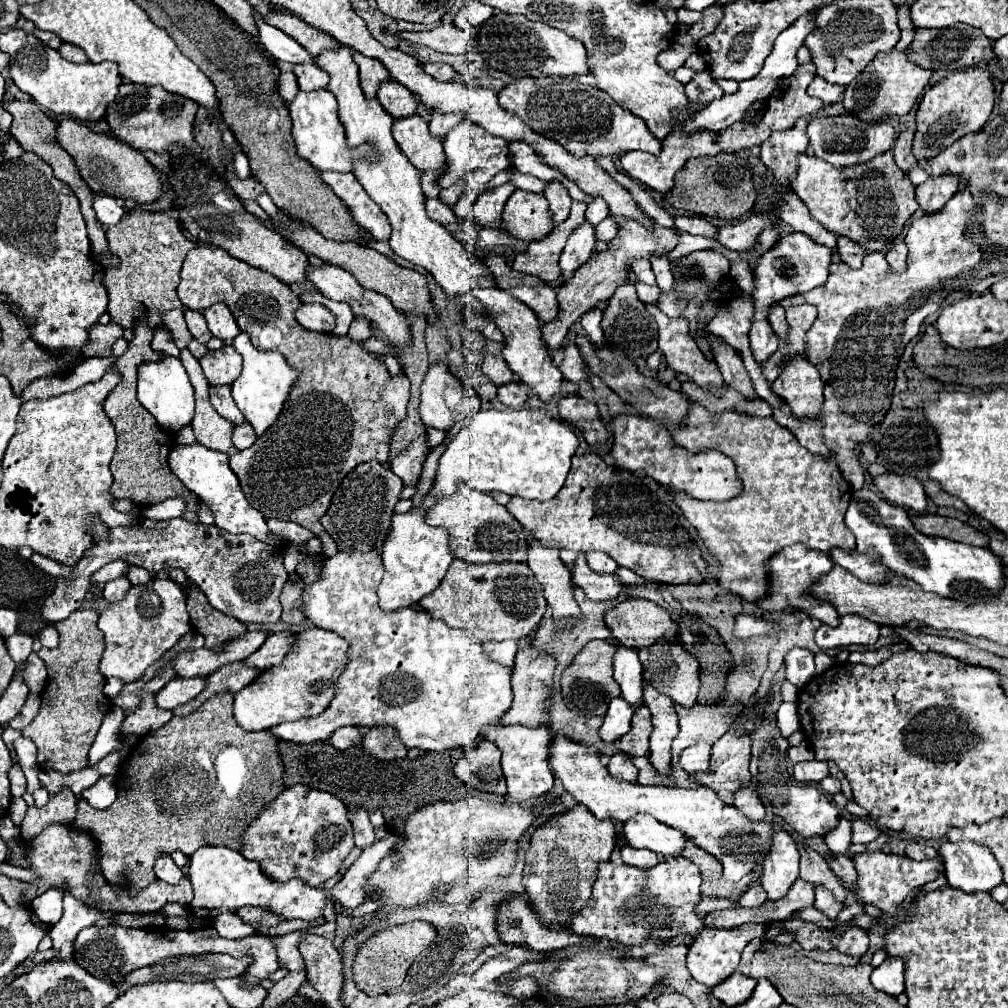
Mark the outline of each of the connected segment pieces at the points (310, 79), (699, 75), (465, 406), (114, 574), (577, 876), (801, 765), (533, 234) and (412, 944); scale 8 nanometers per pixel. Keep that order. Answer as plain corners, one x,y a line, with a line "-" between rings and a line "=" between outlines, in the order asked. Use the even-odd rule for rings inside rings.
314,62
294,64
292,72
298,78
300,90
318,90
318,88
326,88
326,84
328,84
328,72
322,70
=
702,70
702,72
696,72
696,76
686,84
686,96
694,102
710,104
710,100
716,100
716,98
724,96
724,92
712,80
708,70
=
432,364
430,372
426,374
422,388
420,388
420,420
424,426
444,430
448,432
456,422
476,414
480,410
480,398
472,388
466,388
462,382
458,382
444,364
=
114,560
114,562
102,566
98,572
94,572
94,574
92,574
92,580
104,584
104,582
110,582
110,580
118,578
118,576
124,574
128,568
130,568
130,564
128,564
126,560
=
576,804
572,810
568,810
564,814
554,814
552,820
534,828
534,832
530,836
530,846
526,850
522,886
524,886
526,894
530,896
530,900
534,902
534,910
536,910
538,918
548,920
548,922
558,922
562,926
574,912
584,908
586,900
592,894
592,884
596,880
598,862
610,860
610,852
614,850
614,836
616,836
616,828
614,828
612,820
598,820
582,804
=
810,760
810,762
798,762
794,764
794,778
798,782
820,782
830,774
826,762
=
512,192
502,212
502,228
524,244
546,238
554,228
554,220
544,194
=
420,920
380,930
378,934
368,938
356,950
356,956
352,962
352,974
354,974
356,986
370,996
378,996
378,994
396,990
398,986
402,986
412,962
418,958
418,954
428,944
434,942
434,938
436,938
436,928
432,924
420,922

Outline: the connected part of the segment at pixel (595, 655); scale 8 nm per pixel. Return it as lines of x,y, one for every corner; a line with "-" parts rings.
590,640
572,660
572,664
564,670
560,686
564,704
578,716
604,716
612,698
620,696
620,686
612,676
612,656
614,642
610,640

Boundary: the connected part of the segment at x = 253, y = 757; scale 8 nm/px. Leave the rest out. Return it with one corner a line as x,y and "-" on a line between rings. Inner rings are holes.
218,694
206,700
198,710
188,716
176,716
162,728
146,734
132,746
128,758
118,774
118,798
106,810
96,810
80,798
74,826
90,830
100,846
100,872
112,882
130,882
144,888
154,880
154,860
166,850
180,850
190,856
200,846
222,844
240,850
240,836
244,826
284,788
282,762
278,758
278,738
268,730
246,732
240,728
232,714
232,694

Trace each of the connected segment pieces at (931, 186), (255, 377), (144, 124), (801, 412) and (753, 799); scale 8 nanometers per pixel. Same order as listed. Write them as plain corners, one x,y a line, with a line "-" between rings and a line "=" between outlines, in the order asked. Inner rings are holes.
956,174
930,176
924,184
916,186
916,200
926,214
938,212
938,208
946,204
946,200
958,190
958,186
960,186
960,180
=
246,332
238,334
234,338
234,350
242,354
244,358
244,368
242,368
242,374
240,378
232,384
232,396
234,396
234,402
236,406
240,408
240,412
244,414
244,418
254,426
256,434
262,436
262,432
278,418
286,398
288,398
288,392
290,392
290,386
292,382
296,380
296,372
294,368
290,368
284,360
282,354
278,352
264,352
264,350
258,350
252,342
250,342
250,336
=
124,82
120,86
118,100
114,100
114,104
106,110
106,122
124,144
136,150
152,150
158,154
166,154
170,146
182,144
194,154
200,154
202,146
198,146
192,132
196,112
198,104
192,104
192,100
186,100
178,94
170,94
162,86
144,88
134,82
=
792,356
792,360
786,360
780,366
772,390
790,404
794,416
818,416
824,384
816,366
812,366
804,356
=
742,786
734,792
734,806
750,820
764,820
766,816
764,804
760,802
758,794
750,786

